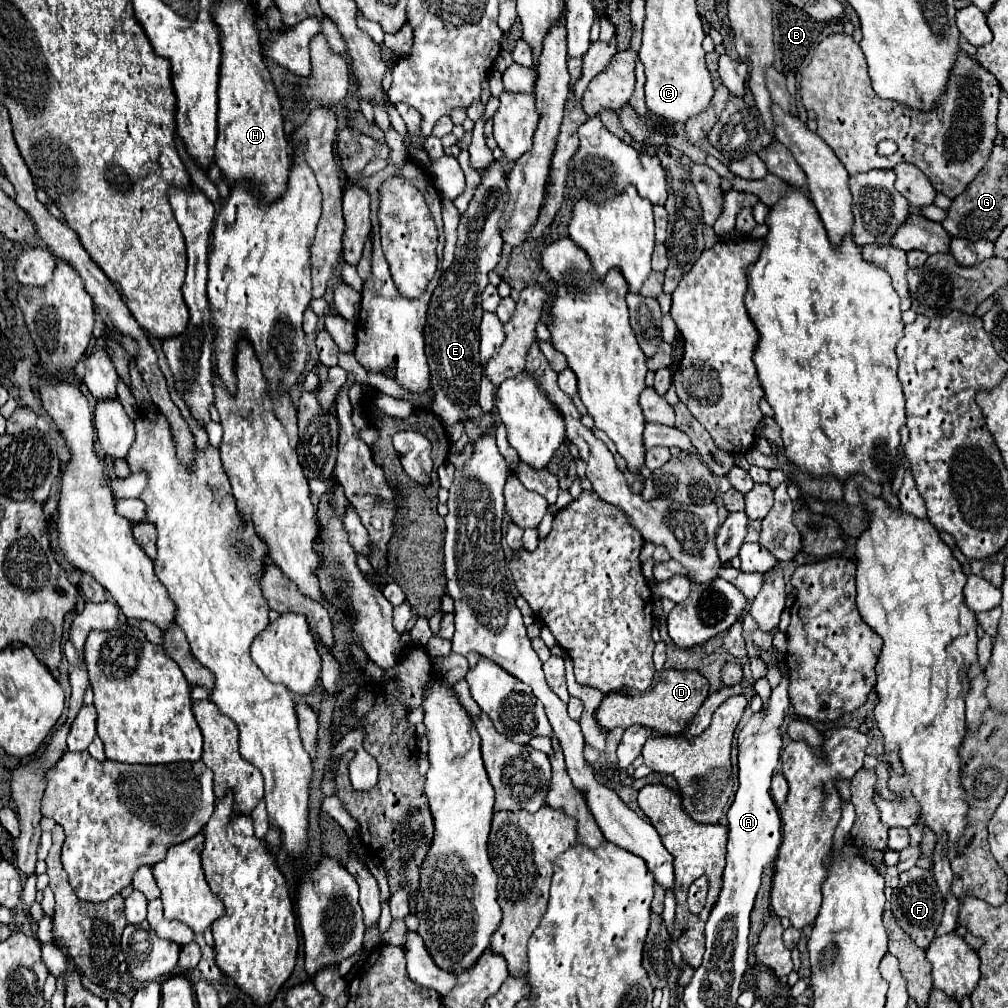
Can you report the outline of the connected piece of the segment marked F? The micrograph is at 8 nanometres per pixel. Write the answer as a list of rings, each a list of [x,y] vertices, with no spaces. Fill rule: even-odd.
[[[912,867],[900,873],[900,883],[892,895],[892,911],[900,927],[914,939],[914,943],[922,949],[928,949],[930,941],[934,939],[934,931],[940,925],[942,911],[944,911],[944,899],[936,887],[932,873],[920,867]]]

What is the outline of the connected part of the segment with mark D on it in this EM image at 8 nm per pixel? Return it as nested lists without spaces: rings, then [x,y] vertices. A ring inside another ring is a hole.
[[[664,669],[660,673],[658,683],[642,695],[636,697],[622,693],[606,695],[596,711],[596,721],[606,731],[612,731],[616,727],[626,729],[630,725],[642,725],[654,731],[656,735],[680,735],[694,719],[706,697],[708,697],[708,681],[698,671]]]

